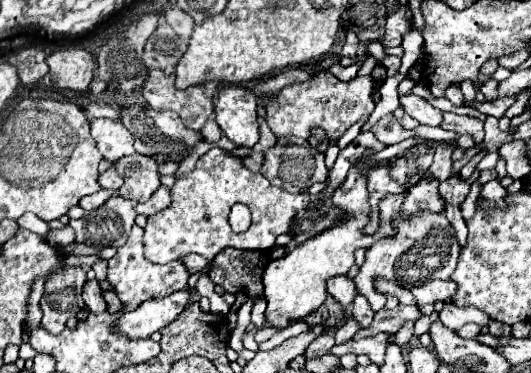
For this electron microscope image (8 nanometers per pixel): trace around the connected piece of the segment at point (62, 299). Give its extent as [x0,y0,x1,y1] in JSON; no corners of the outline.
[40,268,86,334]

